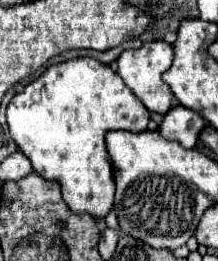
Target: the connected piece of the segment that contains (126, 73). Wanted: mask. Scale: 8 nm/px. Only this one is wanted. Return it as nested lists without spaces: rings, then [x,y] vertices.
[[[150,41],[142,43],[138,49],[128,49],[118,57],[118,75],[124,79],[124,83],[132,89],[132,93],[146,105],[148,111],[164,115],[172,107],[172,91],[162,83],[162,73],[172,65],[172,45],[166,41]]]

